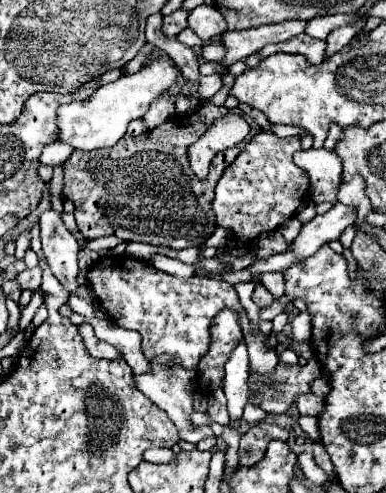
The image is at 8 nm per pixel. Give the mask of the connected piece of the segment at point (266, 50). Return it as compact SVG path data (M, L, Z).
M300 34L285 43L275 43L275 45L263 47L259 51L259 55L269 57L273 53L301 53L301 55L307 55L309 63L318 65L324 59L326 46L325 40L313 39L307 34Z

